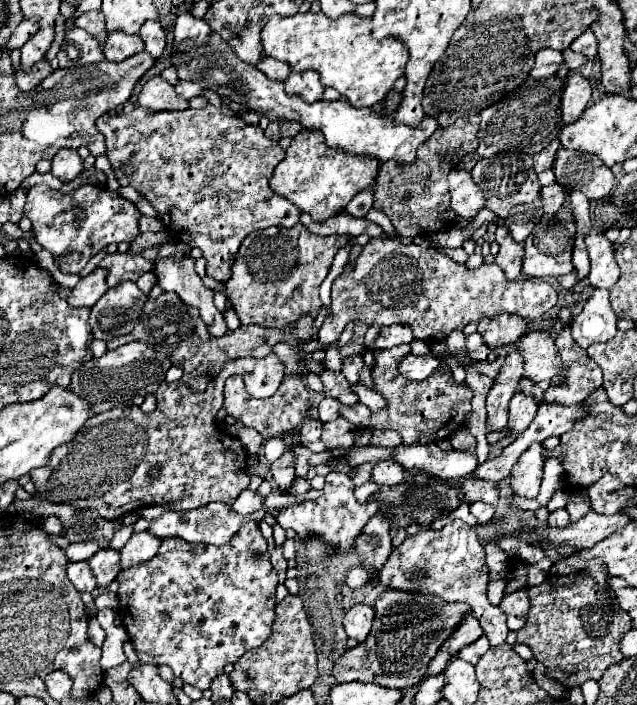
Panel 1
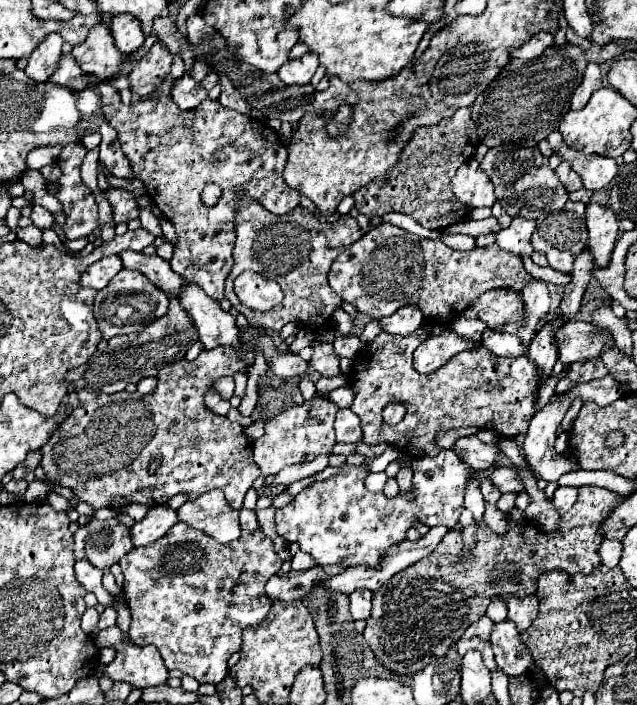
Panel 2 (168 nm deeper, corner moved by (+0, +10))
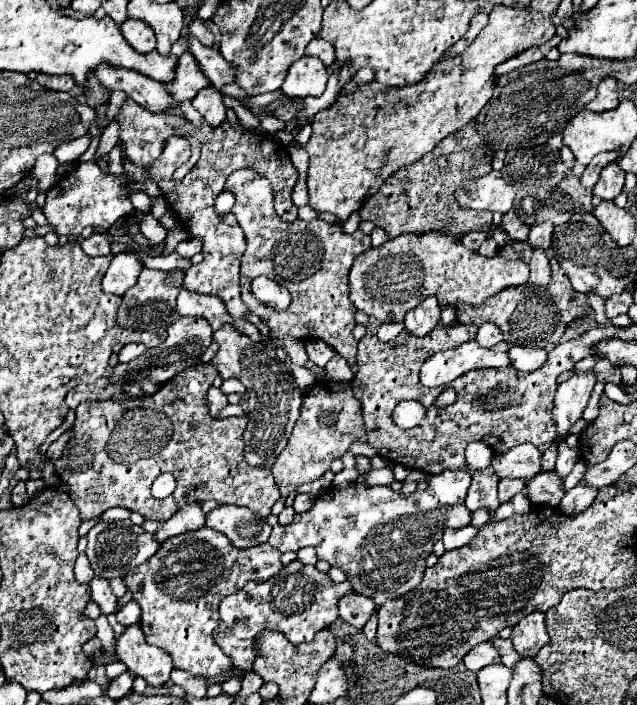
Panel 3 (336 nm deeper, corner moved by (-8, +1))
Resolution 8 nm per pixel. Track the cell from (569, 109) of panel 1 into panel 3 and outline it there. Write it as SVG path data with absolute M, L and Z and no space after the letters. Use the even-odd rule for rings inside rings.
M607 77L599 83L597 87L597 97L585 105L587 111L595 111L595 113L601 113L601 111L607 111L607 109L615 109L619 105L619 97L617 97L617 81Z

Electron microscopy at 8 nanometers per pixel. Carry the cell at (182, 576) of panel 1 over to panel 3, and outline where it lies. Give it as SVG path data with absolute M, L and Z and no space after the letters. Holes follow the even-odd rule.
M201 527L199 531L167 539L147 563L125 575L125 585L143 611L141 629L147 643L165 649L175 669L183 669L193 677L215 679L233 671L231 657L213 639L213 631L219 625L219 601L243 589L247 581L271 579L281 567L281 553L269 543L237 549L219 531Z

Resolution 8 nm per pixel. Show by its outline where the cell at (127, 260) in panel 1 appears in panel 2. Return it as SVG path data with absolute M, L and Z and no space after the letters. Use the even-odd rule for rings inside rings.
M123 252L119 256L121 256L125 268L139 270L141 274L145 274L151 282L155 282L167 294L173 294L173 296L179 298L181 288L187 286L187 282L183 278L179 278L179 274L175 274L171 270L169 262L163 260L163 258L159 258L157 254L145 256L141 252Z

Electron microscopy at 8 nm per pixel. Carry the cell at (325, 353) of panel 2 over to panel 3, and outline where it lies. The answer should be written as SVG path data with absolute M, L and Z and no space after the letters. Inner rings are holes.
M309 341L309 343L305 345L305 351L307 351L309 359L311 359L317 367L321 367L321 369L337 355L335 349L329 347L329 345L323 343L323 341Z

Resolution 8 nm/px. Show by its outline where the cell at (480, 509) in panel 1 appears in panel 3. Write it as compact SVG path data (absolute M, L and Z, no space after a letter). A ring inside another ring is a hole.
M501 479L499 481L499 501L501 503L507 503L513 495L521 493L523 487L525 487L523 481L525 479Z

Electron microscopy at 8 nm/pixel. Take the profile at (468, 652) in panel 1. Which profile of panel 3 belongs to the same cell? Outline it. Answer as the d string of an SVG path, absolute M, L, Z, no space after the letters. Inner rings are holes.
M487 641L487 643L479 643L479 647L475 647L471 653L467 653L463 663L469 671L479 671L491 663L501 663L501 657L499 657L497 649Z

